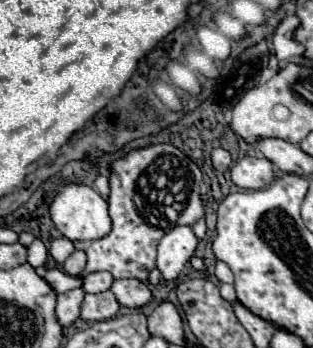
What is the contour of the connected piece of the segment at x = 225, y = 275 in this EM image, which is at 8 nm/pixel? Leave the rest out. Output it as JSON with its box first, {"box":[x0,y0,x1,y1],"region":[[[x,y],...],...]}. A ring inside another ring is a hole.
{"box":[215,262,233,284],"region":[[[217,262],[217,266],[215,266],[215,276],[217,276],[219,282],[229,282],[229,284],[233,284],[233,272],[231,272],[231,268],[229,268],[225,262]]]}

